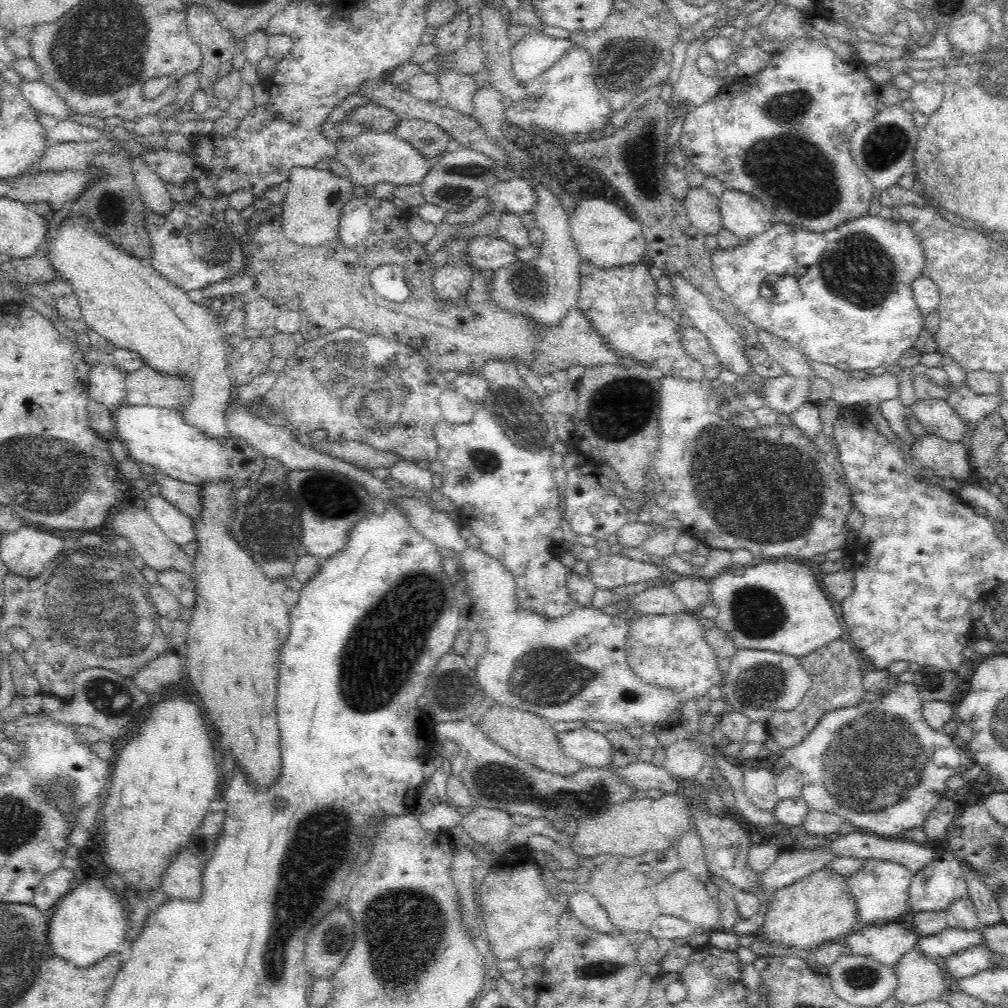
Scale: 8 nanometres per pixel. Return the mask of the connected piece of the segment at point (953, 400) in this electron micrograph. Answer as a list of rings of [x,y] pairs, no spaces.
[[[965,384],[955,389],[950,387],[947,401],[963,421],[972,425],[988,416],[988,412],[999,407],[1003,400],[1000,395],[976,394]]]

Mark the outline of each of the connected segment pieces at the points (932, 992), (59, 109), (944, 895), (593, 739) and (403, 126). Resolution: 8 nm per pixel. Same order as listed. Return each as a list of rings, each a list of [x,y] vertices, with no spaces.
[[[916,949],[909,950],[896,962],[894,973],[898,986],[892,997],[899,1003],[917,1005],[927,1000],[940,1000],[947,995],[951,985],[940,971],[939,961],[924,957]]]
[[[41,80],[22,81],[15,88],[38,113],[58,119],[68,119],[68,116],[74,114],[69,111],[64,100]]]
[[[947,850],[928,867],[913,874],[909,888],[910,911],[947,910],[955,900],[966,897],[966,877],[960,866],[951,850]]]
[[[579,727],[571,731],[557,731],[558,743],[562,752],[571,759],[579,761],[582,766],[602,767],[609,766],[612,760],[612,747],[604,733],[594,731],[589,727]]]
[[[401,119],[392,133],[399,140],[412,144],[418,152],[434,161],[436,156],[447,150],[451,137],[432,122],[416,119]]]

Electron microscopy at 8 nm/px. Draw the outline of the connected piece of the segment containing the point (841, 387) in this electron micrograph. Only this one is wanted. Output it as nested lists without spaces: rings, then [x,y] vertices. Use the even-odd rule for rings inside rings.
[[[810,361],[809,364],[818,377],[831,382],[834,387],[831,398],[840,407],[856,405],[856,402],[865,400],[872,412],[869,419],[882,430],[888,428],[888,422],[880,412],[880,402],[899,397],[898,376],[885,372],[882,375],[870,375],[858,379],[852,378],[846,371],[839,370],[832,364],[814,361]]]

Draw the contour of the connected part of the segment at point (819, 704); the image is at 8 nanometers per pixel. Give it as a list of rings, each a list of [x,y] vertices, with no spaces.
[[[842,640],[826,644],[799,658],[799,663],[811,676],[808,694],[792,712],[778,711],[766,722],[769,735],[777,742],[781,751],[802,742],[826,712],[832,712],[838,708],[850,708],[864,701],[863,676],[859,659],[854,647]]]

